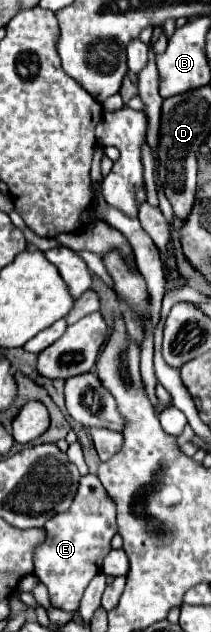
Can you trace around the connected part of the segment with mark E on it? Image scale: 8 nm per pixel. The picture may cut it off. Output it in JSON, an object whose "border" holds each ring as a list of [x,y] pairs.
{"border":[[[84,475],[80,479],[80,485],[78,485],[78,491],[76,491],[72,507],[66,513],[58,513],[50,521],[46,521],[44,531],[46,531],[46,539],[34,551],[34,573],[48,587],[50,605],[52,607],[62,609],[62,611],[76,611],[78,603],[82,599],[84,589],[88,587],[88,583],[92,581],[92,577],[96,573],[100,573],[102,559],[112,549],[110,541],[118,533],[118,529],[116,529],[116,505],[108,497],[108,493],[104,491],[104,487],[100,485],[100,481],[98,481],[96,475]]]}

